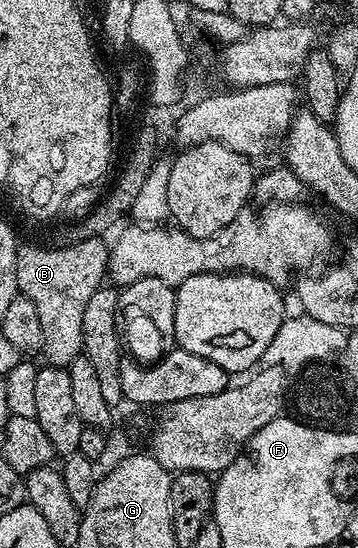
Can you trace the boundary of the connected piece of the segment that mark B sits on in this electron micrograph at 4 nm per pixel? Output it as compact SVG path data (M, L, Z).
M85 238L71 246L48 246L39 244L39 246L19 245L18 255L16 256L16 284L18 285L18 293L28 296L28 300L32 300L32 304L36 304L36 313L40 316L40 325L44 332L44 344L42 345L41 357L45 359L49 365L69 367L72 360L76 360L82 353L82 337L84 336L84 304L88 304L88 299L92 297L92 292L96 292L101 288L108 278L108 267L110 264L110 252L102 238Z

